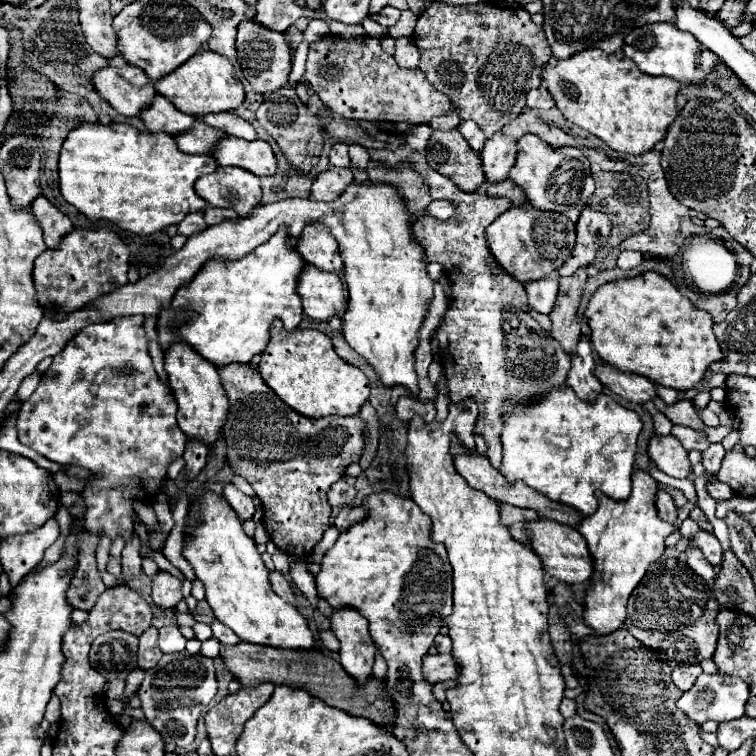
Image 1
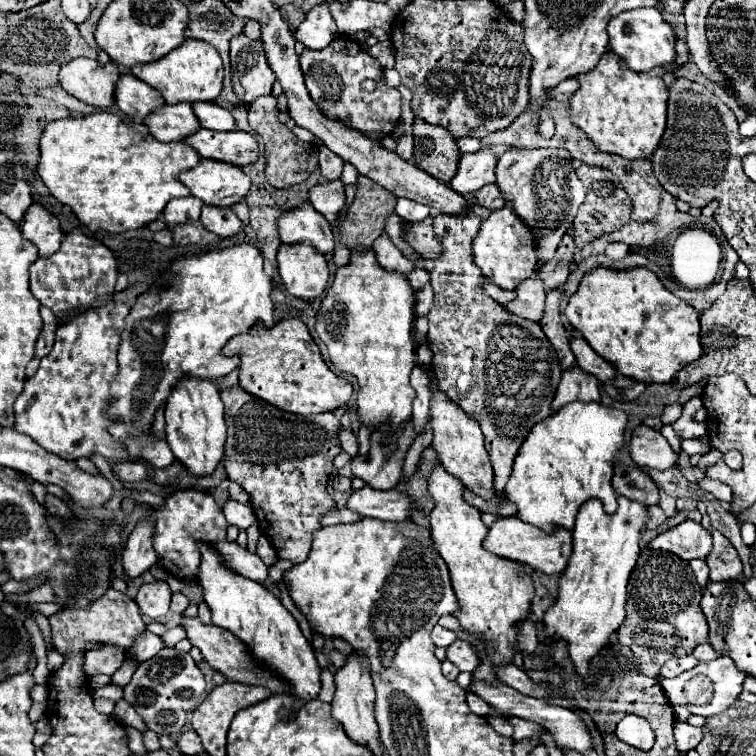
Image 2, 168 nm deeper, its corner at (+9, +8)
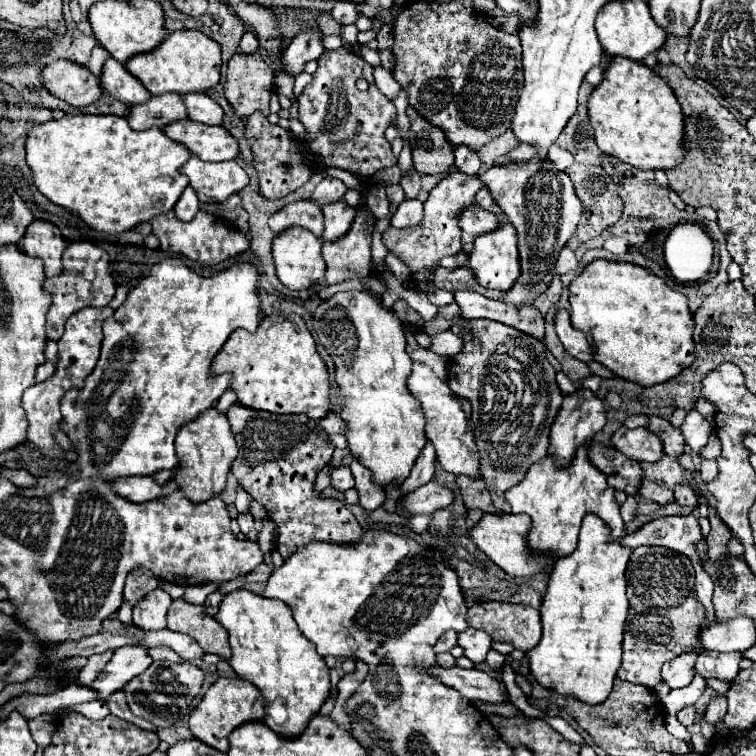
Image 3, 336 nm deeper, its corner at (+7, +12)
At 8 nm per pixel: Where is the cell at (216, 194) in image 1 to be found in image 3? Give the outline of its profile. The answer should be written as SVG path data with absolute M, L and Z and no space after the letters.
M191 156L181 172L199 196L199 202L223 202L249 184L247 172L235 162L203 162Z

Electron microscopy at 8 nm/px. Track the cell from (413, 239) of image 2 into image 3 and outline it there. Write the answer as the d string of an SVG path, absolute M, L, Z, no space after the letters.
M451 170L447 178L443 178L431 192L429 198L423 204L423 218L417 226L411 228L393 228L389 226L383 232L383 244L389 252L393 252L397 258L401 258L411 274L417 274L421 270L435 270L439 266L439 260L445 256L455 256L461 252L461 228L459 228L459 216L463 210L467 210L473 204L473 198L477 190L481 190L481 180L473 176L461 176L461 172Z

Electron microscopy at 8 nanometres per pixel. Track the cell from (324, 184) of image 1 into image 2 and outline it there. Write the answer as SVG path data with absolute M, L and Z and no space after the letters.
M321 180L309 190L309 202L317 212L321 212L331 224L345 204L345 190L341 180Z

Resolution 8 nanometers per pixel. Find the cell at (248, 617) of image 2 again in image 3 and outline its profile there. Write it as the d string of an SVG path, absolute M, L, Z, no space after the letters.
M247 590L227 594L215 620L229 632L233 656L231 668L241 680L259 688L265 700L263 722L279 736L297 738L305 732L309 720L321 710L329 696L329 668L317 656L315 644L301 636L293 614L279 600L263 598Z

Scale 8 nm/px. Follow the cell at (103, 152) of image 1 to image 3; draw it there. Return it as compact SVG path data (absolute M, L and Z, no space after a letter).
M63 116L61 120L49 120L45 124L33 126L27 132L25 140L27 148L27 166L33 174L33 184L37 190L51 200L67 208L69 212L77 212L81 220L93 230L119 234L135 228L141 222L159 216L161 212L169 212L179 200L183 188L189 184L187 176L181 174L181 166L191 158L189 150L169 140L159 128L149 130L133 130L127 120L121 116Z

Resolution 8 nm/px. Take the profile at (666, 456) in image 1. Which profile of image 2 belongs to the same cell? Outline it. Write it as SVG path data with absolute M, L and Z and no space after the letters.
M641 424L633 432L633 440L629 446L631 458L641 468L655 468L667 470L677 466L679 454L669 446L669 442L661 436L661 432Z

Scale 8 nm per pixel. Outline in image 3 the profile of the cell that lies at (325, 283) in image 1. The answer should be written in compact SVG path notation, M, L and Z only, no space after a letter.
M301 226L277 234L273 238L273 262L281 284L291 290L303 290L321 280L325 276L321 246L323 240Z

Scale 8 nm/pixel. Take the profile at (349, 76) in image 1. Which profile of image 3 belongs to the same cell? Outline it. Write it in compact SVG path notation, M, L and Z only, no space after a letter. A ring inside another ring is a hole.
M341 46L337 50L325 50L317 62L319 62L319 68L313 74L313 82L309 86L305 86L303 94L297 100L299 102L299 122L305 126L305 136L301 140L307 144L307 152L313 156L315 168L317 170L341 168L341 170L347 170L347 172L359 176L361 180L369 180L375 172L397 164L397 158L391 152L391 144L385 140L385 130L387 130L387 126L391 126L391 122L395 118L395 106L387 96L383 96L377 90L377 86L373 82L371 64L367 64L363 58L357 58L355 54L351 54L345 46ZM361 76L369 82L367 92L361 92L355 86L357 78L361 78ZM349 140L369 140L375 148L343 148L341 144L345 144Z

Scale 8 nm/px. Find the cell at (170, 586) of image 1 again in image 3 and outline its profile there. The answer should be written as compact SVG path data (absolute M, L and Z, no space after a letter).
M155 588L149 596L145 596L135 608L133 608L133 622L135 626L143 630L163 630L167 628L165 614L169 610L171 596L163 592L161 588Z

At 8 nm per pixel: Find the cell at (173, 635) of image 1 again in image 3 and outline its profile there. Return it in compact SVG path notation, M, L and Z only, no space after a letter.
M123 646L117 648L113 658L101 670L101 674L89 684L91 690L97 692L99 700L107 700L113 692L125 688L129 680L139 676L149 668L151 660L147 648L143 646Z

